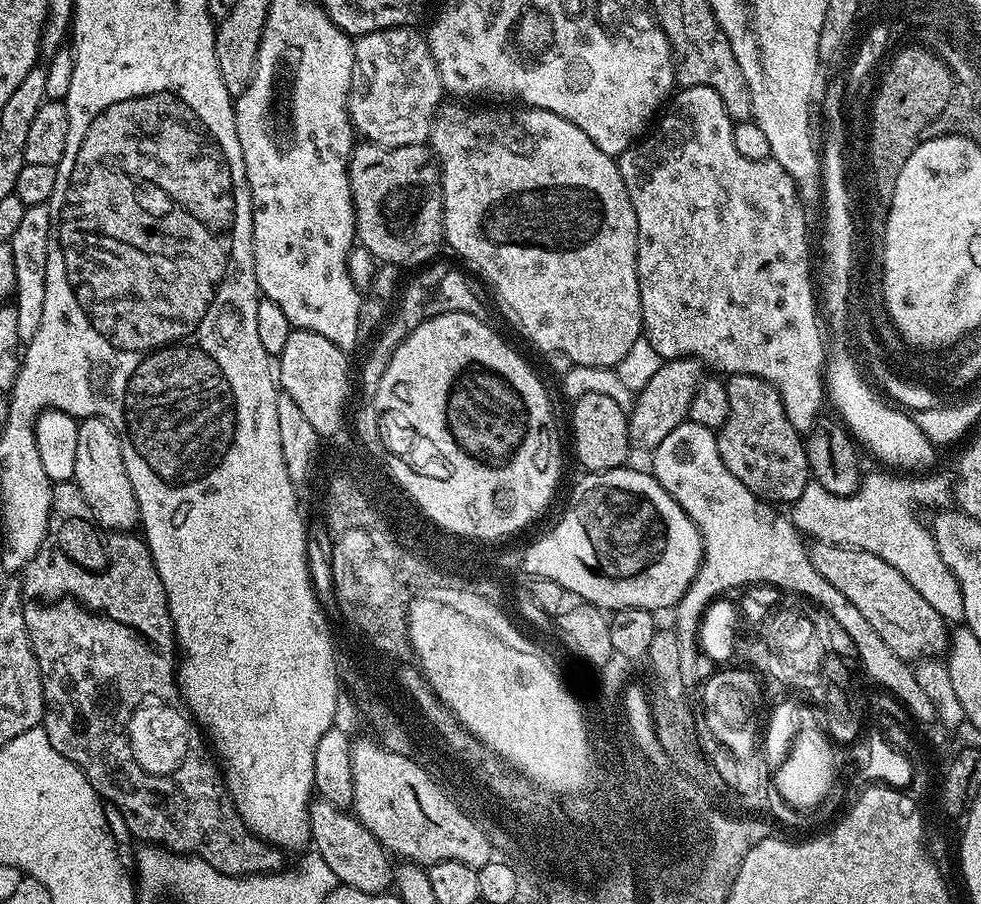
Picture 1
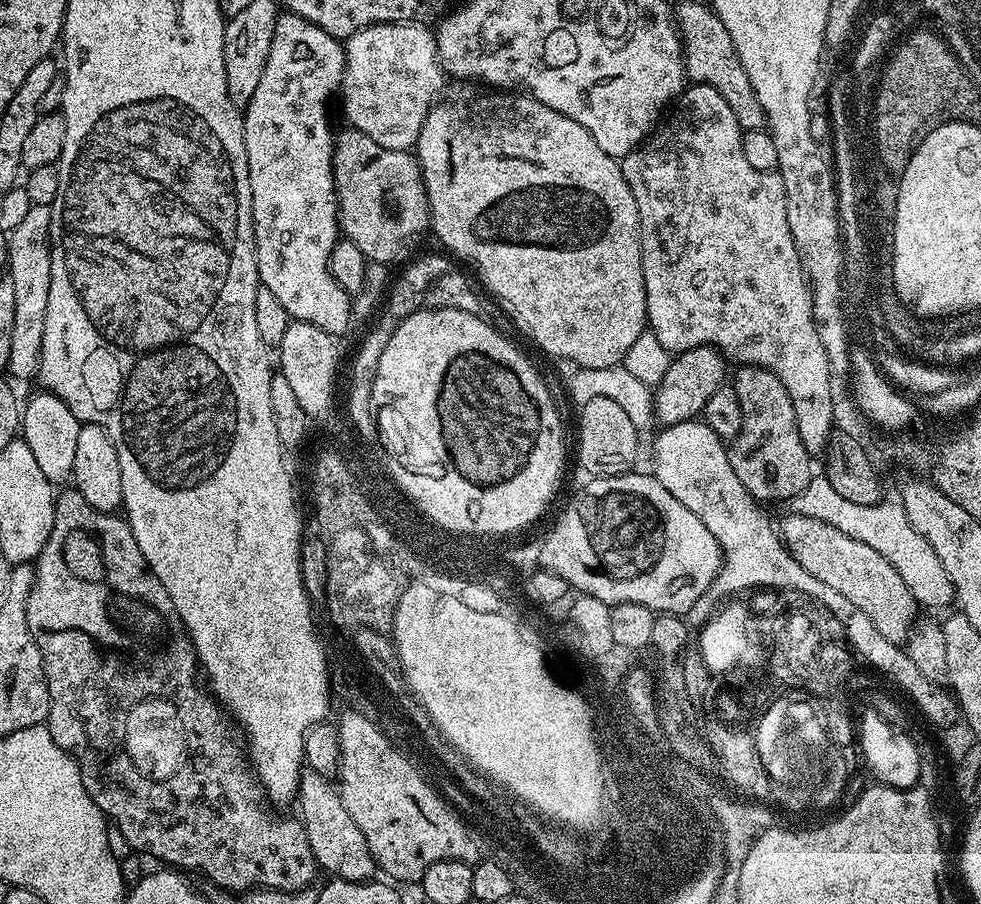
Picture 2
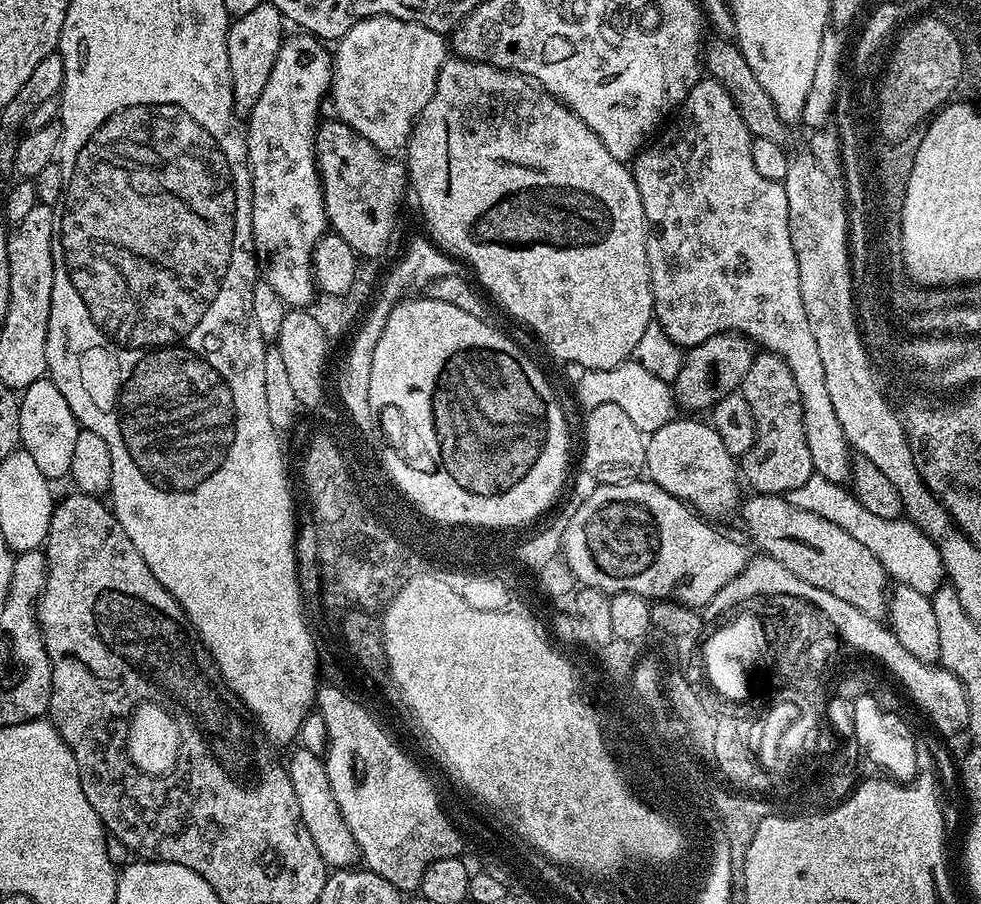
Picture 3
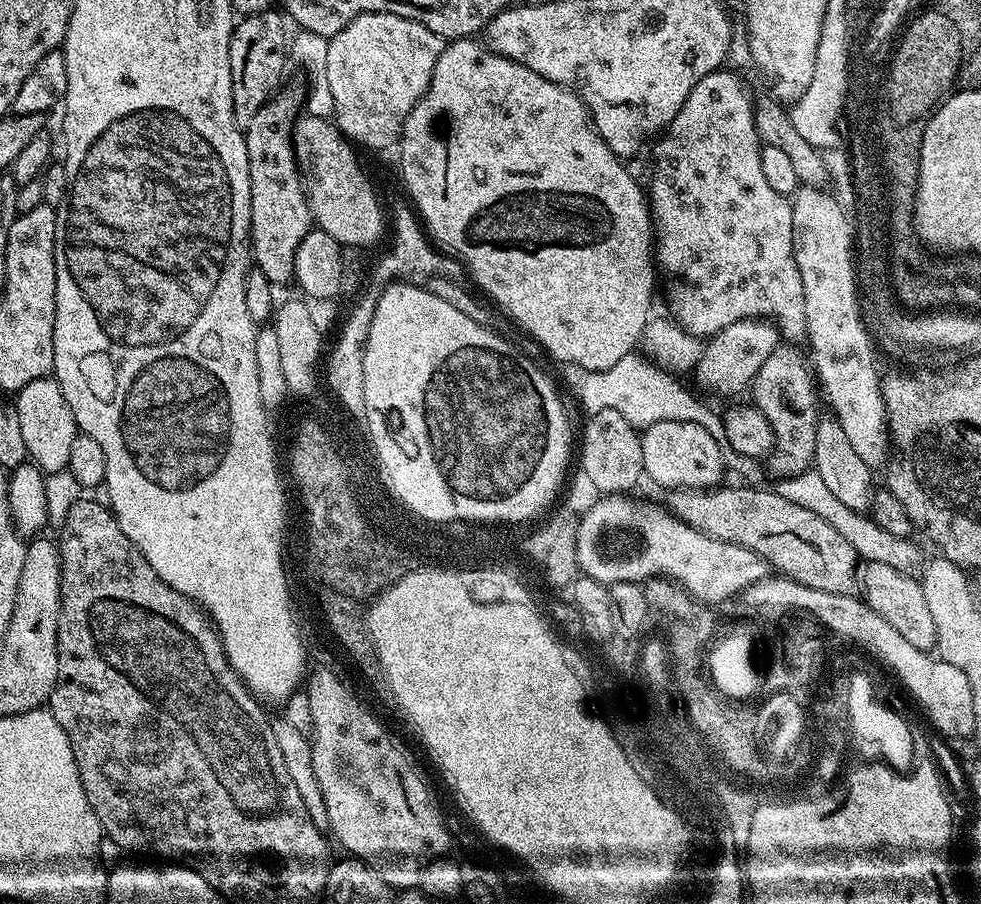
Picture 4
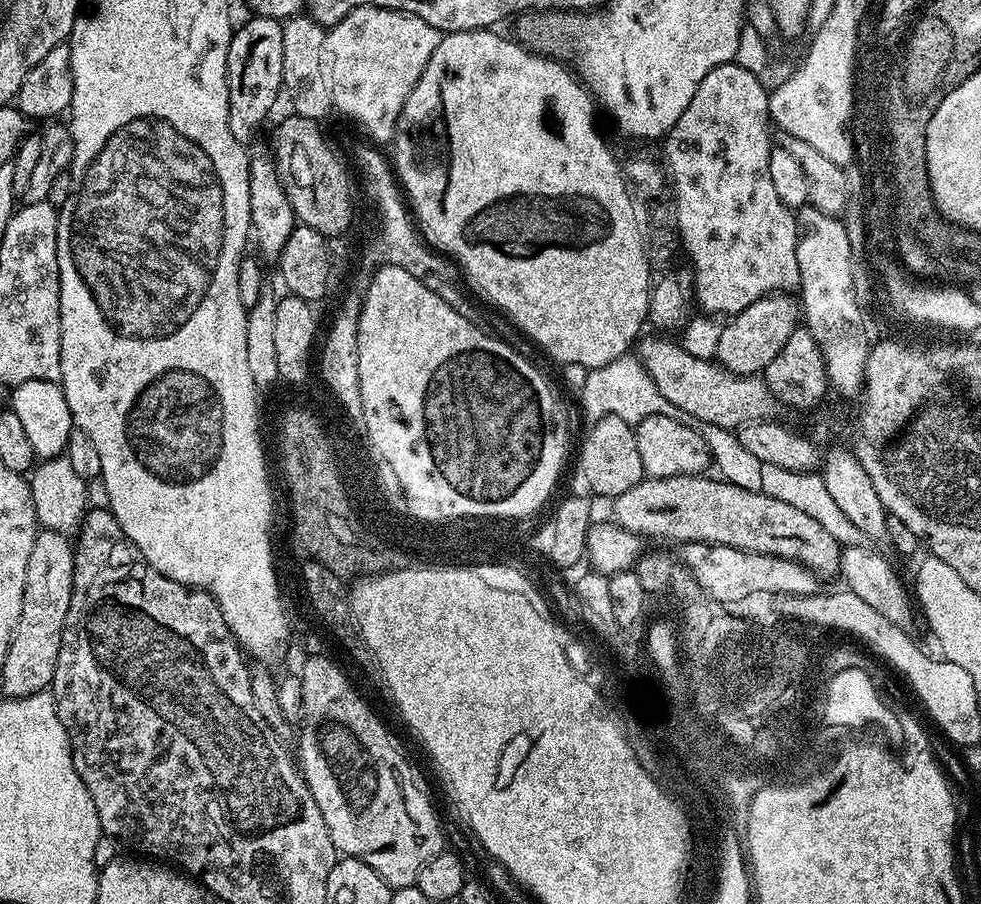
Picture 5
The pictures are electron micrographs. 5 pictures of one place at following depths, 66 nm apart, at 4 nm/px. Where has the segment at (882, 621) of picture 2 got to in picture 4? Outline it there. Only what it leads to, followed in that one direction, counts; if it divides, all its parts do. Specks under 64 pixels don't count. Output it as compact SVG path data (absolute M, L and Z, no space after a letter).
M717 486L711 490L673 488L667 493L666 507L672 515L702 534L754 550L769 566L802 586L826 590L839 596L851 596L857 591L858 557L854 546L850 546L850 542L846 542L846 538L842 538L842 534L838 534L838 530L834 530L834 526L830 526L826 518L818 518L814 510L805 510L803 506L797 506L794 502L786 502L786 498L782 498L774 490L768 489L767 492L764 486L724 487Z

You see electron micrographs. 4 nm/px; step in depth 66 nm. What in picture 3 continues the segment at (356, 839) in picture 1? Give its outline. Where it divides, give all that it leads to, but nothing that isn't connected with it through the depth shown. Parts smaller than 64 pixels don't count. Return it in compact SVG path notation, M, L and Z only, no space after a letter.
M299 746L292 750L292 757L286 760L288 777L298 798L298 810L302 810L302 822L306 822L310 838L314 838L314 846L318 846L318 854L322 854L329 869L353 867L360 860L358 842L354 842L354 834L350 834L350 826L346 826L342 810L338 810L338 802L334 802L334 790L330 790L330 778L326 778L323 759L317 753Z

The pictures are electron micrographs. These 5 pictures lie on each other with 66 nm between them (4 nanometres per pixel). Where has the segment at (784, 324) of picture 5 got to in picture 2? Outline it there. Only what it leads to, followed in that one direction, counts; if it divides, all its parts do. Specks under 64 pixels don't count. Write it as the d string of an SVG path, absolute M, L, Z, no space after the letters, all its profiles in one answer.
M698 346L673 355L665 377L654 388L652 411L655 419L661 420L661 425L664 426L697 419L703 413L706 402L710 400L710 394L714 394L714 390L725 383L729 375L728 368L730 372L729 361L724 359L718 349L711 346Z

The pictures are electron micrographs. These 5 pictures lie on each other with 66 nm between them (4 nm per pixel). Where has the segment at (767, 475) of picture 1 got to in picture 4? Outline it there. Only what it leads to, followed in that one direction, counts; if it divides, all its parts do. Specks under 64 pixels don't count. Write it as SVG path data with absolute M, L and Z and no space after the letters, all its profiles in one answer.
M792 342L778 345L774 354L766 358L762 370L758 370L750 385L751 403L763 414L766 422L770 422L776 439L772 451L766 457L766 464L768 463L767 467L772 467L777 472L775 475L780 478L797 476L813 467L816 427L822 418L822 400L818 395L813 369L806 363L805 353L803 356L796 348L799 347Z

